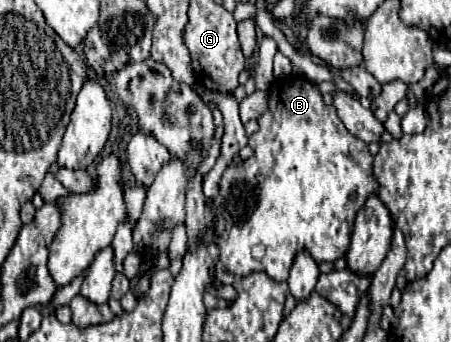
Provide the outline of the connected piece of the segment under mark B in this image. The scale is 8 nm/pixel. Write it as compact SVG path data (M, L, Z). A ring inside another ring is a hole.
M289 76L271 86L267 114L259 118L259 130L249 136L249 146L255 154L237 166L227 166L219 182L219 194L213 198L213 242L219 248L223 270L239 278L265 272L271 280L285 282L299 252L309 252L317 264L339 260L347 252L351 226L359 208L369 194L379 190L375 178L371 178L373 156L367 144L347 132L335 108L323 104L315 84L299 76ZM257 244L265 246L265 256L259 262L251 256Z

